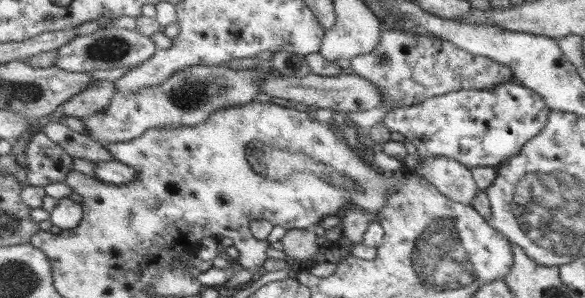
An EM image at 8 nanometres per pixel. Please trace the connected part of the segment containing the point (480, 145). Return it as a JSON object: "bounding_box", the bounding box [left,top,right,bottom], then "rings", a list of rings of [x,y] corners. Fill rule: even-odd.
{"bounding_box":[383,82,550,169],"rings":[[[509,82],[490,90],[447,92],[424,100],[421,104],[397,107],[389,111],[383,121],[389,126],[389,130],[400,132],[405,139],[409,139],[409,142],[415,145],[417,155],[421,159],[447,158],[470,169],[477,166],[497,167],[509,157],[517,156],[521,148],[541,132],[549,112],[550,108],[539,94],[517,82]]]}

